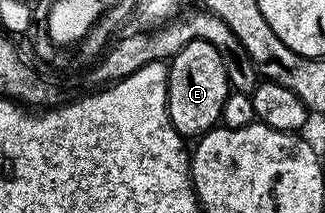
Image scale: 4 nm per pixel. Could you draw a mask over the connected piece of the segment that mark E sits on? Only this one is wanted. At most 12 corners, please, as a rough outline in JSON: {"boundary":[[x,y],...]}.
{"boundary":[[197,38],[172,59],[166,103],[183,136],[222,121],[224,60]]}

